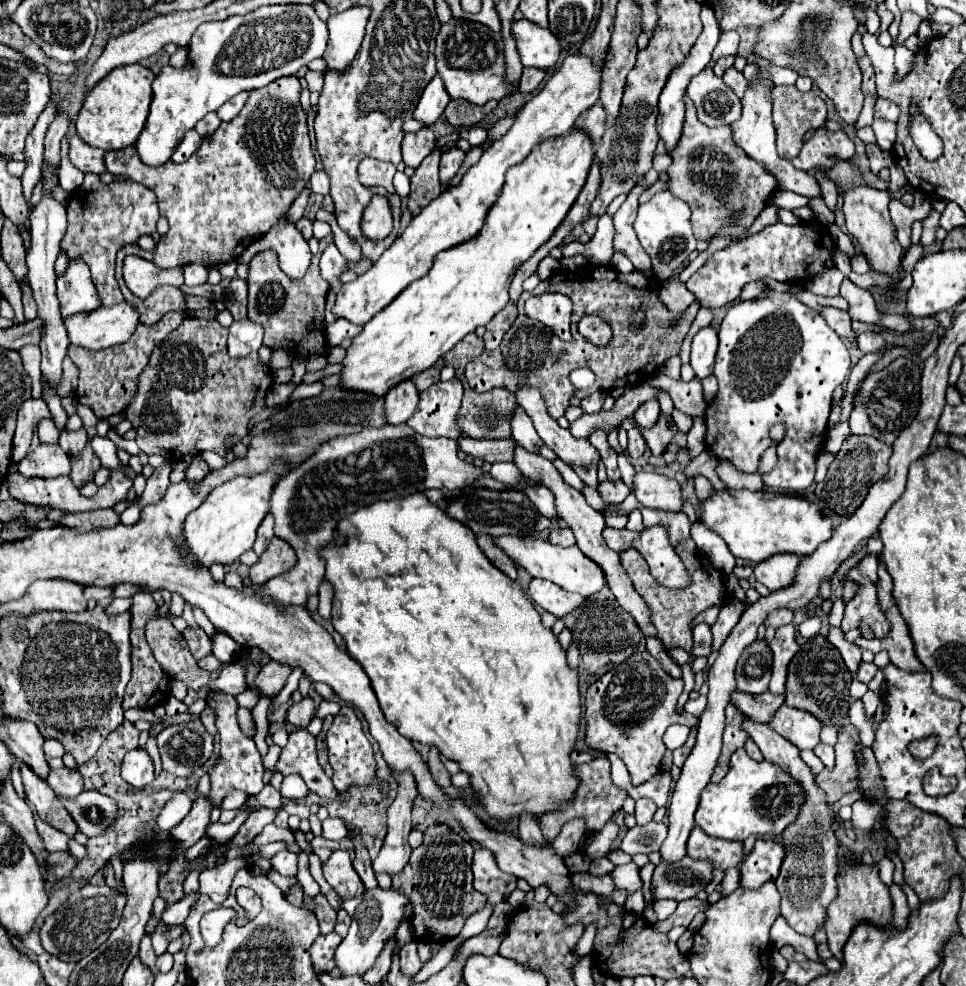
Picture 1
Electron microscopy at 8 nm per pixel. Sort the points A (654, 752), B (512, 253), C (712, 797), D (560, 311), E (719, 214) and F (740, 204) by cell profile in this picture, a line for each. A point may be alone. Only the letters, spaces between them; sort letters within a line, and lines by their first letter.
A
B
C
D
E F

